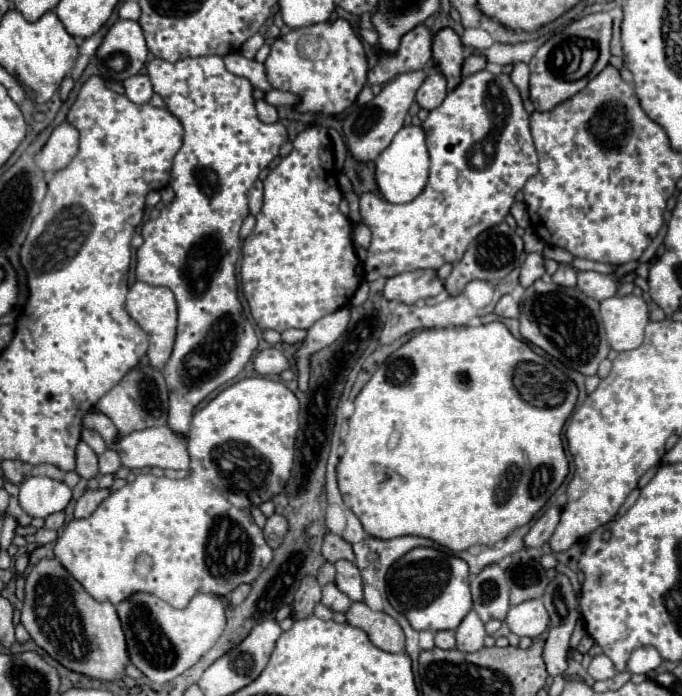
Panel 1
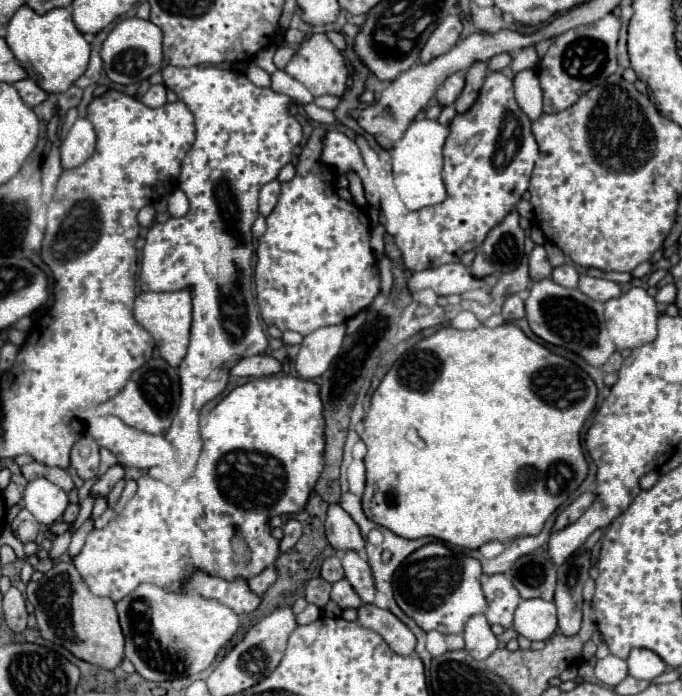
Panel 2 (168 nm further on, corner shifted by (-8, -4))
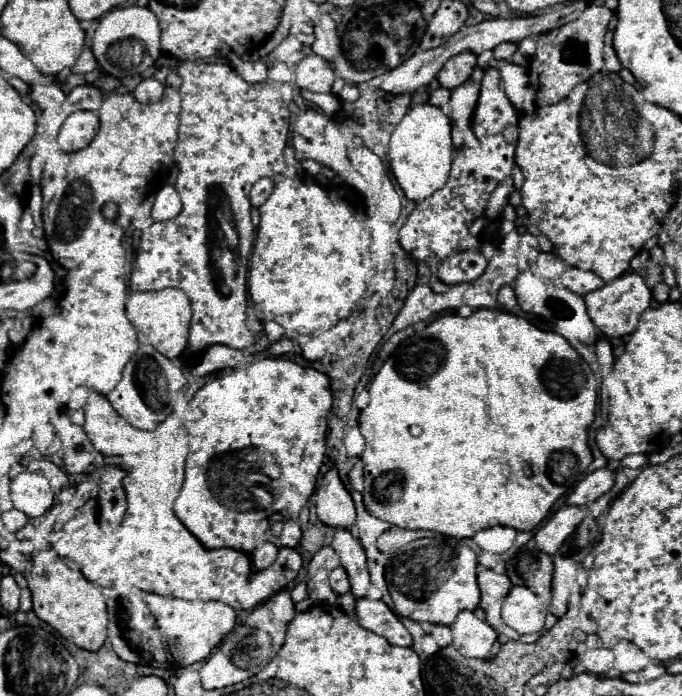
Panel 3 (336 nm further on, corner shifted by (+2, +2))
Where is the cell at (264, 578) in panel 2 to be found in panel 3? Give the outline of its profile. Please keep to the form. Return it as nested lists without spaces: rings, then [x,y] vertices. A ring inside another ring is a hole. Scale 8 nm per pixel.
[[[260,544],[252,554],[250,554],[250,568],[252,572],[262,572],[266,570],[268,566],[274,564],[276,560],[276,554],[278,554],[278,548],[274,544]]]

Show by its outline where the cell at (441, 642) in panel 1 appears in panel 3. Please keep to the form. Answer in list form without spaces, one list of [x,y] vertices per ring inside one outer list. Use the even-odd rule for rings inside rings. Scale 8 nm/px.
[[[432,626],[432,634],[436,638],[436,642],[440,646],[448,646],[452,644],[452,632],[450,632],[450,626]]]

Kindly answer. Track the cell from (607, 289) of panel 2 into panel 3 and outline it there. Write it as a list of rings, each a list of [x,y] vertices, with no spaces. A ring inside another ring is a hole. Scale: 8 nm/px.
[[[568,266],[564,270],[564,274],[560,276],[560,284],[566,286],[566,288],[570,288],[576,294],[586,294],[586,292],[592,292],[592,290],[602,288],[604,280],[600,276],[596,276],[594,272]]]

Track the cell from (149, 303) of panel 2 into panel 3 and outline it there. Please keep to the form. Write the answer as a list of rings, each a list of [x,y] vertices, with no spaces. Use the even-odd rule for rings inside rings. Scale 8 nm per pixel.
[[[162,288],[162,290],[150,290],[150,292],[132,292],[126,304],[128,320],[148,336],[150,344],[162,352],[166,358],[174,360],[180,358],[182,350],[188,344],[188,324],[192,318],[192,308],[188,296],[180,288]]]

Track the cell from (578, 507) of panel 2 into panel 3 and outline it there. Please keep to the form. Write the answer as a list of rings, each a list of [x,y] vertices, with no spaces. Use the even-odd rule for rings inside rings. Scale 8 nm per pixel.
[[[598,468],[590,474],[586,474],[578,486],[564,498],[564,504],[572,506],[588,506],[590,502],[594,502],[598,496],[606,494],[614,484],[614,474],[608,468]]]

